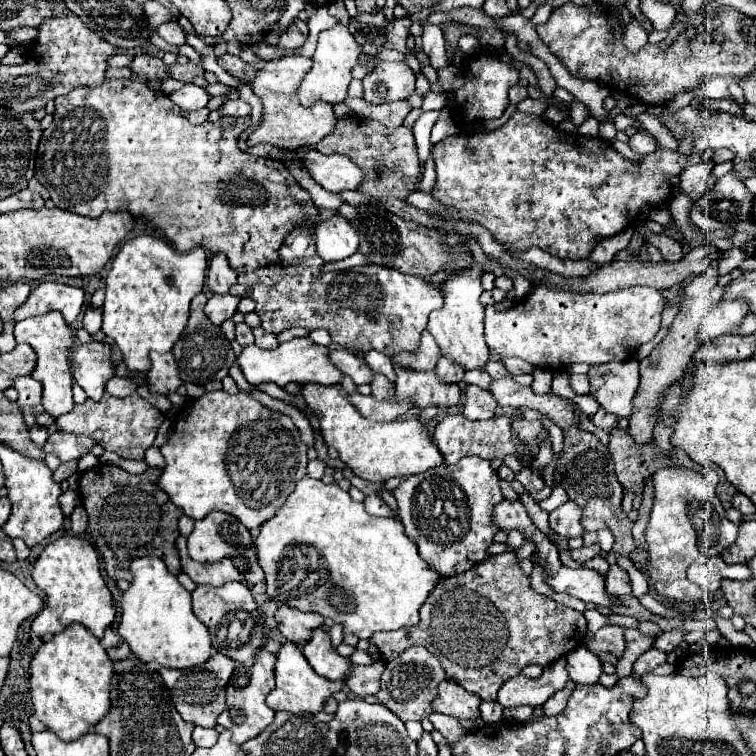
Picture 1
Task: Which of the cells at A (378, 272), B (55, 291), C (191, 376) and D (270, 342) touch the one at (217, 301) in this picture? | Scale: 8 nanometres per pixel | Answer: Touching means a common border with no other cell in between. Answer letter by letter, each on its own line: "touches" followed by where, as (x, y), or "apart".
A: touches (234, 294)
B: apart
C: touches (207, 315)
D: apart

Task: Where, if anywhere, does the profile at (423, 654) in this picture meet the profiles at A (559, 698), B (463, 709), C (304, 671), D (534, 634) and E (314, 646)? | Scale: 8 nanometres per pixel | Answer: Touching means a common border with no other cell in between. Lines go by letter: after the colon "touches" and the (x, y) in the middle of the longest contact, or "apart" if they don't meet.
A: apart
B: touches (436, 693)
C: apart
D: touches (429, 652)
E: apart

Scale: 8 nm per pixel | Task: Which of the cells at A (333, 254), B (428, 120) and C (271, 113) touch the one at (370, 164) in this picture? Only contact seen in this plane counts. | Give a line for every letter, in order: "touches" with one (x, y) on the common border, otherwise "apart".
A: apart
B: touches (415, 146)
C: touches (328, 134)

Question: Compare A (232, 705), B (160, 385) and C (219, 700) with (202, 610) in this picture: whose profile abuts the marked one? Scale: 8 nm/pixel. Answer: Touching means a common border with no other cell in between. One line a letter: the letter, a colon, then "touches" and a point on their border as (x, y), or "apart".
A: touches (253, 661)
B: apart
C: touches (226, 655)

